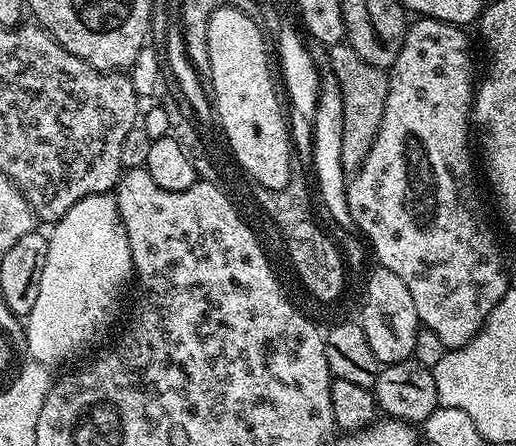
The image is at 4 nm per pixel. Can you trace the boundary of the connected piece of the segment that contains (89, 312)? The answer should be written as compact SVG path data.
M114 194L90 195L50 228L41 293L25 317L27 351L48 369L87 351L111 323L119 290L133 275L129 237L119 216Z

